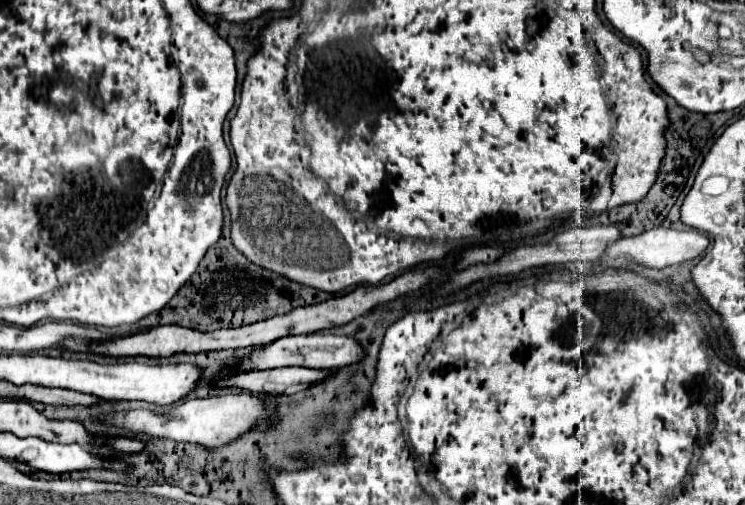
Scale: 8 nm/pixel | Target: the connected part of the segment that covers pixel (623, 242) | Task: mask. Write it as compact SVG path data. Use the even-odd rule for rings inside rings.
M652 228L652 230L642 232L638 236L620 238L618 242L614 242L612 246L606 248L602 258L618 258L620 254L626 254L626 256L632 256L638 264L644 264L650 268L666 268L666 266L674 266L674 264L682 264L682 262L698 258L708 248L708 244L710 244L708 236L702 232L696 232L696 230Z

